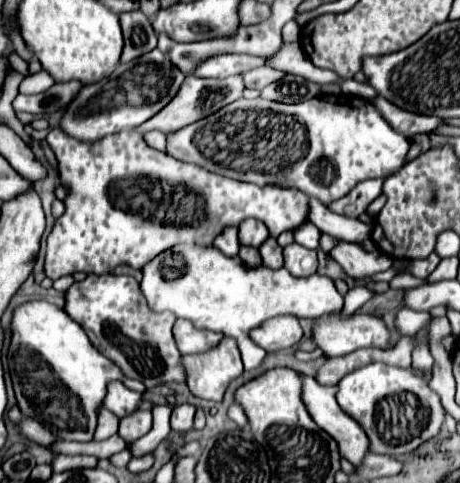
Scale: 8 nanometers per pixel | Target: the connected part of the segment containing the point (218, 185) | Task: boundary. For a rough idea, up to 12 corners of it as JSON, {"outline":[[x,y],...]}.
{"outline":[[135,129],[47,143],[69,187],[45,273],[141,269],[309,197],[209,173]]}

